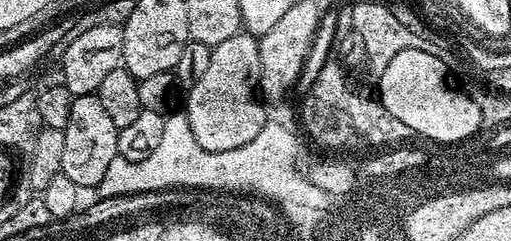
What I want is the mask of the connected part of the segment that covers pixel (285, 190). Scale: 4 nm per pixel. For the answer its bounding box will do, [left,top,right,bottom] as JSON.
[96,113,330,220]

